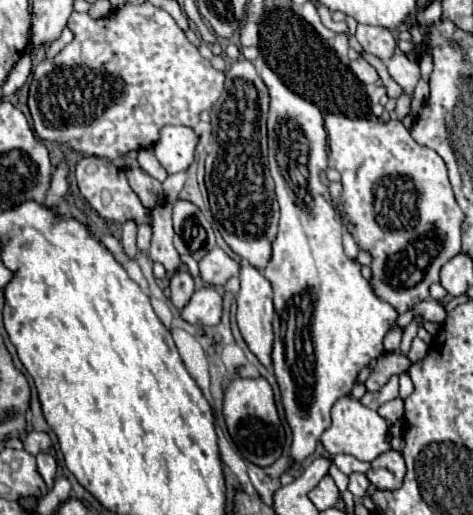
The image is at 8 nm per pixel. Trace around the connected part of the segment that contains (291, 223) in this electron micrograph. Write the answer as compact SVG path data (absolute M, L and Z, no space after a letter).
M261 66L261 78L269 88L271 106L269 106L269 170L275 180L275 194L281 208L279 234L273 242L273 254L263 270L263 276L273 286L273 368L275 378L281 392L281 402L285 410L285 418L293 432L291 456L297 462L303 462L309 454L313 454L319 436L331 424L331 408L341 398L353 390L355 378L363 366L369 364L371 358L377 358L385 352L383 338L393 328L397 320L397 310L377 298L371 290L369 282L361 274L361 264L351 260L343 252L341 234L343 222L339 216L337 204L331 200L329 188L319 180L321 170L327 168L327 134L323 126L323 116L319 108L305 98L291 92L279 76L267 66Z

